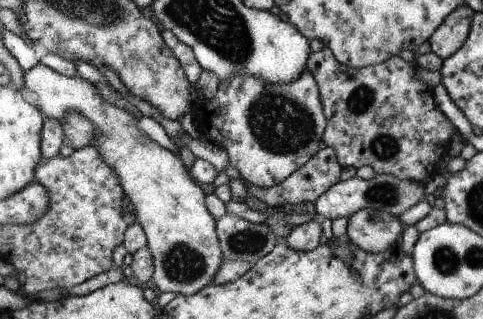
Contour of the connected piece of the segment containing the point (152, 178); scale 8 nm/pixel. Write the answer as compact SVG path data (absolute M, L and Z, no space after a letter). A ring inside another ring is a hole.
M38 61L38 64L23 72L23 80L25 93L28 93L35 105L44 111L45 118L62 123L67 111L75 111L95 126L95 137L88 146L95 147L103 161L122 180L129 206L131 205L130 208L133 207L135 211L135 220L145 230L147 236L147 247L154 261L153 281L156 288L160 292L174 292L174 294L190 296L212 284L224 262L216 230L217 220L207 209L207 204L204 204L204 192L190 178L189 171L184 168L182 157L150 139L140 128L142 117L105 100L94 83L86 81L80 74L62 75Z

